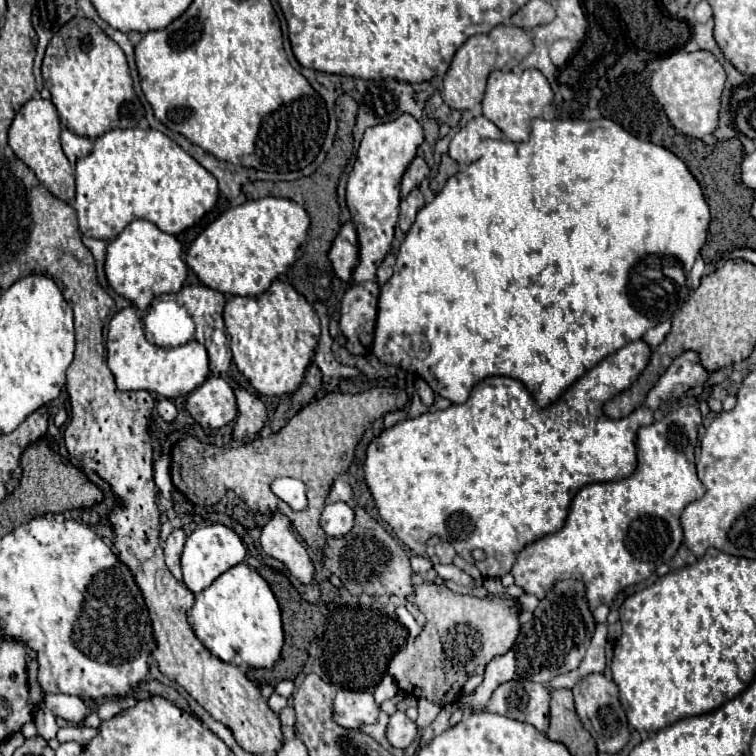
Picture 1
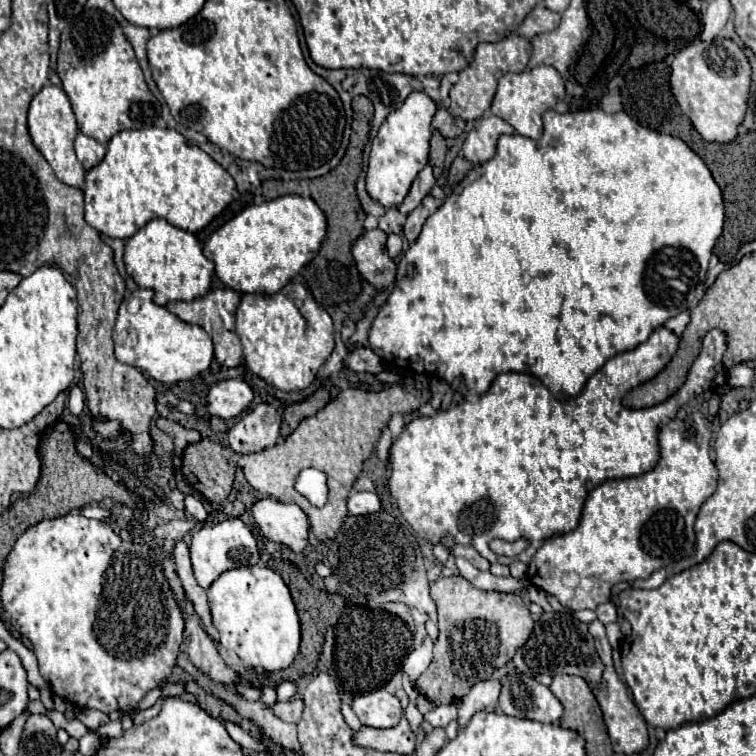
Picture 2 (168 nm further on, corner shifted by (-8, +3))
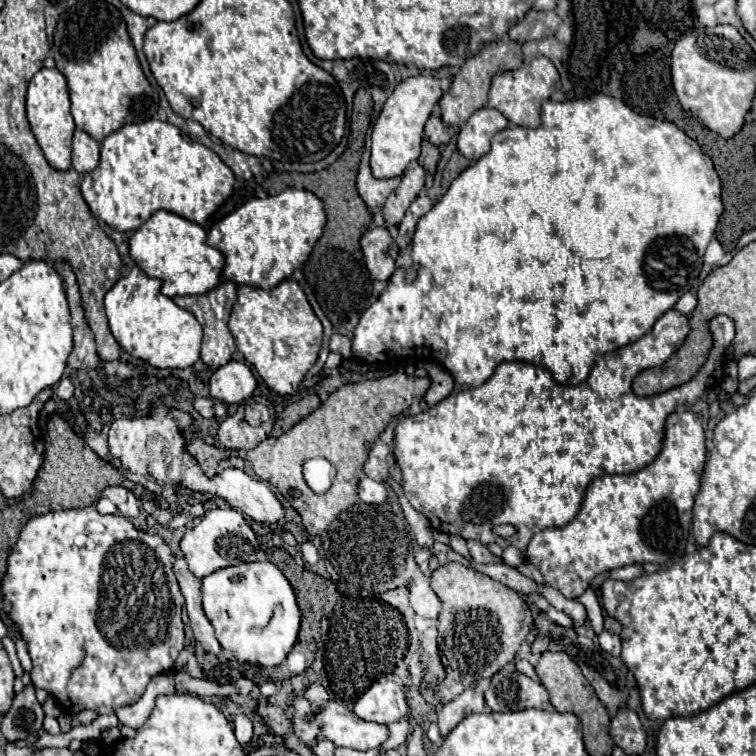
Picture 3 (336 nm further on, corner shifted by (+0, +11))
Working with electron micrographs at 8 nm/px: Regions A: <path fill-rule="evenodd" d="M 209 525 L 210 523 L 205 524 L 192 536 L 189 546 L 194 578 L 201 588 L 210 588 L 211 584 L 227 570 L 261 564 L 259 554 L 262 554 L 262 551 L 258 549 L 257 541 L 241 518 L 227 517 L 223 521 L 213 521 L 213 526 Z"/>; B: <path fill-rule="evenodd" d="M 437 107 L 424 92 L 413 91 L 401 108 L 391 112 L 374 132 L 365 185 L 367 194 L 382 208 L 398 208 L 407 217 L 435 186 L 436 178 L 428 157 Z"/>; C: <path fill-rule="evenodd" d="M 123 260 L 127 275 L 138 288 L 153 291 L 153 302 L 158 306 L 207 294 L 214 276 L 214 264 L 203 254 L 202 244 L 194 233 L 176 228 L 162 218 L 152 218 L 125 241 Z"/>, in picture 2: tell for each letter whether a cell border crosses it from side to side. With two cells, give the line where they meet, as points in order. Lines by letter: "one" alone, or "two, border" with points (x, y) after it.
A: one
B: two, border (427, 162), (412, 180), (406, 196), (398, 207)
C: one

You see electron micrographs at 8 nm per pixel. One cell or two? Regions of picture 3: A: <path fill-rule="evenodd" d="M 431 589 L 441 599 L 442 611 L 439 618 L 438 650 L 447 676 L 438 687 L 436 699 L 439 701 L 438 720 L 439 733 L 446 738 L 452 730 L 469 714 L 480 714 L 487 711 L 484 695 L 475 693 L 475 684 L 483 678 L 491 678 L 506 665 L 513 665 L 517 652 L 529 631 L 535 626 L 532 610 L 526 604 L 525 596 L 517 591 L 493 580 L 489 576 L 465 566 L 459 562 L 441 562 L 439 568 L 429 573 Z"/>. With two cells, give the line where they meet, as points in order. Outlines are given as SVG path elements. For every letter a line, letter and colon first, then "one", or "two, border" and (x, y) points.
A: two, border (474, 684), (470, 684), (454, 697), (439, 704)

